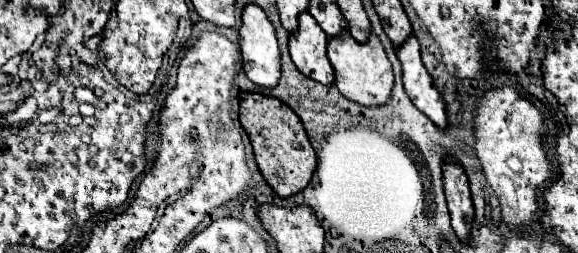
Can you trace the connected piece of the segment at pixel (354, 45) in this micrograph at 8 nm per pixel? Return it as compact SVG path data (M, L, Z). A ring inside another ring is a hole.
M349 30L331 36L327 42L327 58L335 70L335 86L345 98L361 106L381 106L389 100L393 88L393 72L385 56L385 50L375 34L369 34L367 42L357 42L349 34Z

